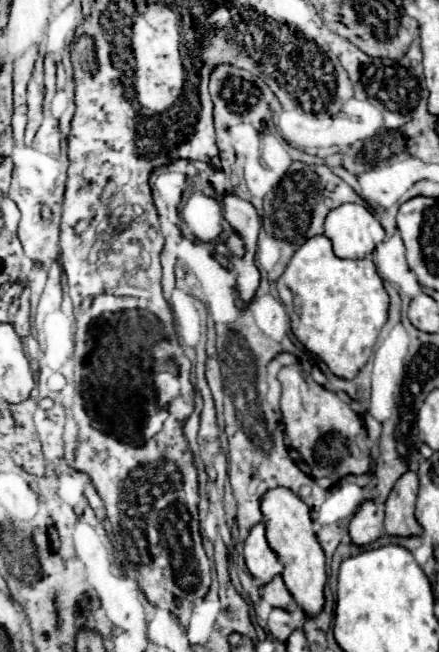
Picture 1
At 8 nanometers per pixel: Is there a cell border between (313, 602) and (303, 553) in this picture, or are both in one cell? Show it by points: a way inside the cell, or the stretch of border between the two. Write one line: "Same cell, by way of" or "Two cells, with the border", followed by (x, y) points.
Same cell, by way of (300, 579)

